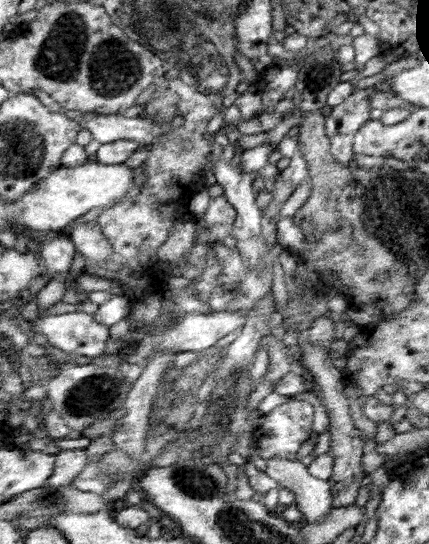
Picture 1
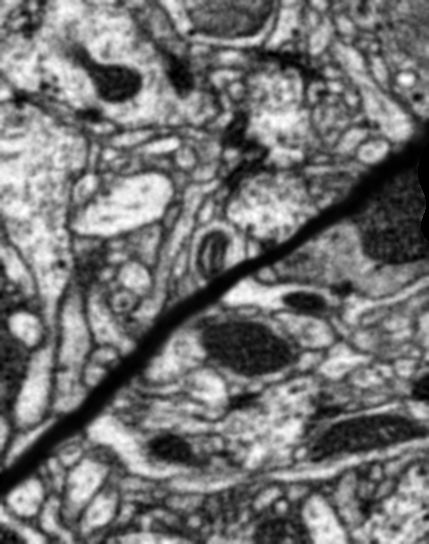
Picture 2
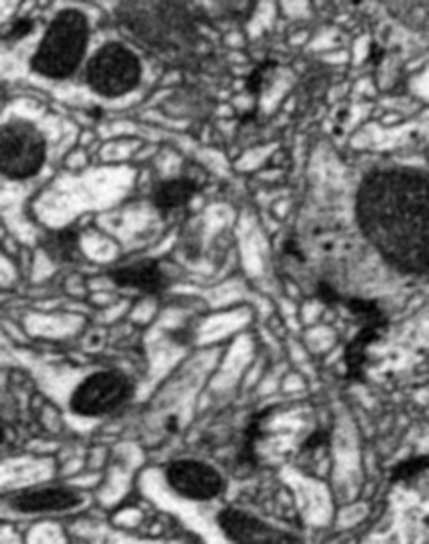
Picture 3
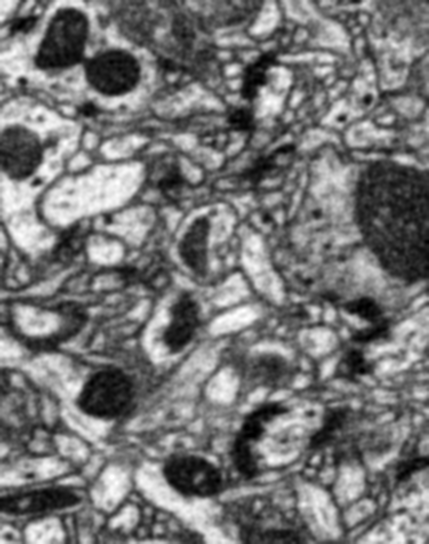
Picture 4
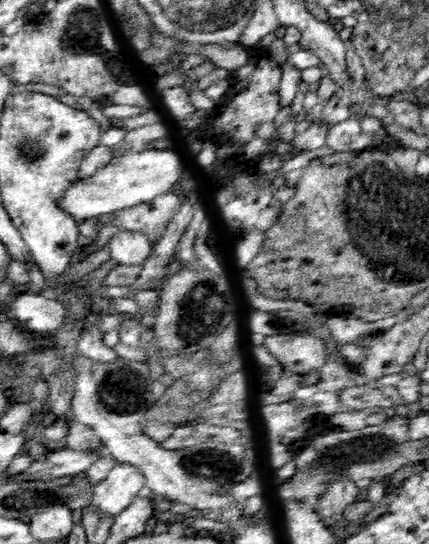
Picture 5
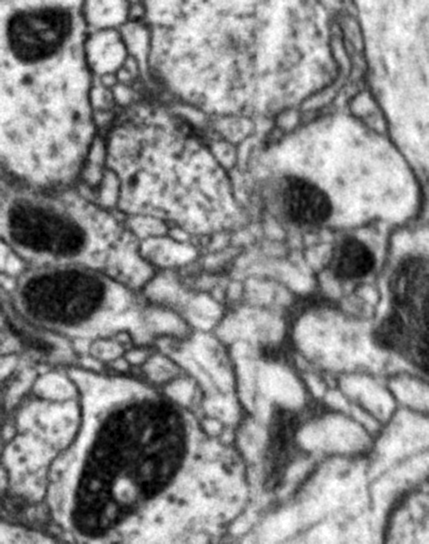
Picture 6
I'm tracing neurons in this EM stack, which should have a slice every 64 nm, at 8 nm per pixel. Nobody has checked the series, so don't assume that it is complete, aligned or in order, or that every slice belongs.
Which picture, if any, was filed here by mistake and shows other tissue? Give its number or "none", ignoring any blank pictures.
6

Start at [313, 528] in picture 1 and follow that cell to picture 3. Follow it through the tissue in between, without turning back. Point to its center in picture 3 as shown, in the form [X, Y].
[352, 516]

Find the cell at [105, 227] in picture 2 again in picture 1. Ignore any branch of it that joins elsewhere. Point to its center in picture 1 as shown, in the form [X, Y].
[69, 192]

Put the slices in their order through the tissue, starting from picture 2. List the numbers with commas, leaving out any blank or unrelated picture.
2, 5, 4, 3, 1

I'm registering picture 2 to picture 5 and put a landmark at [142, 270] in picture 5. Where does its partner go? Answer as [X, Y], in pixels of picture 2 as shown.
[143, 298]

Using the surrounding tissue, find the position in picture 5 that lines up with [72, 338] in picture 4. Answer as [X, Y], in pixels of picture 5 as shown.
[85, 333]

